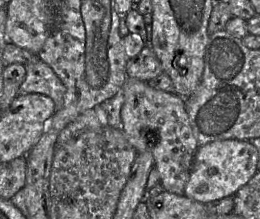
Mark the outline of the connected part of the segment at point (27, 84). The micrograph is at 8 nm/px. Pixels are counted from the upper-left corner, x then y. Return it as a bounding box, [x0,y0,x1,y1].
[18,58,66,111]

